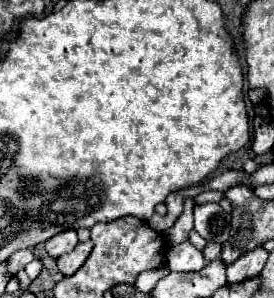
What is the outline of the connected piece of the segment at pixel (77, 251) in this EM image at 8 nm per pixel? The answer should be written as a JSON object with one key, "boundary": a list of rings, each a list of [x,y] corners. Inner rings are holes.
{"boundary":[[[92,240],[80,242],[70,254],[64,254],[64,256],[58,258],[58,270],[60,270],[62,274],[66,274],[66,276],[72,276],[72,274],[78,272],[78,268],[86,262],[86,258],[90,256],[92,248],[94,248],[94,246],[92,246]]]}

